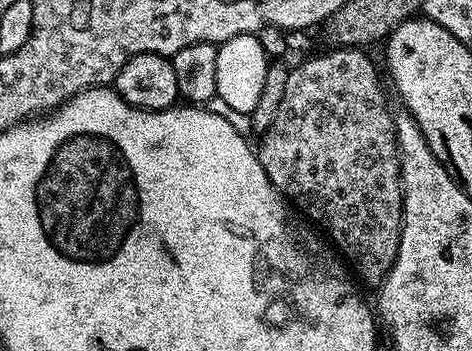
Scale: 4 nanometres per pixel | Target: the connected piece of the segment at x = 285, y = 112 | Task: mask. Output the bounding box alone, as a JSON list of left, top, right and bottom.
[257,49,403,289]

